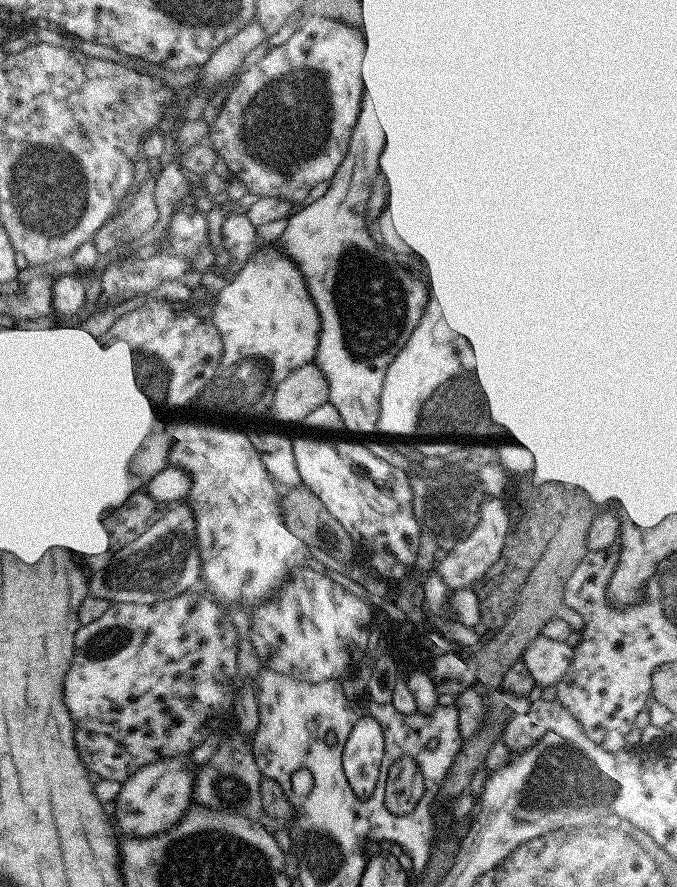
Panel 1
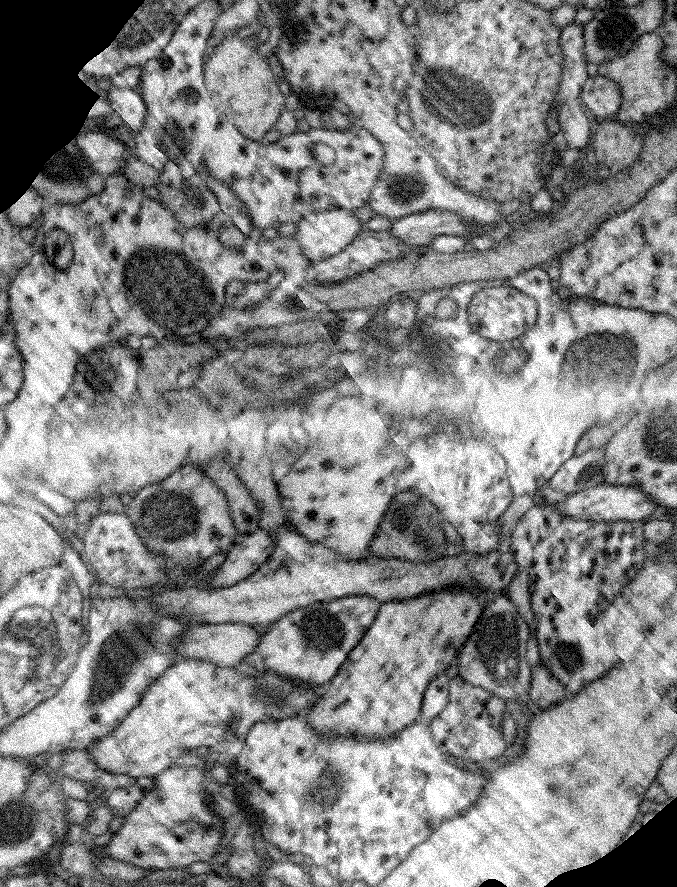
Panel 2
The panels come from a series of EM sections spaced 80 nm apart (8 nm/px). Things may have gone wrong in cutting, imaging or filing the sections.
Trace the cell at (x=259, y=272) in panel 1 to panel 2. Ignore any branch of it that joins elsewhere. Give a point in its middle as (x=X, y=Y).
(x=194, y=713)

